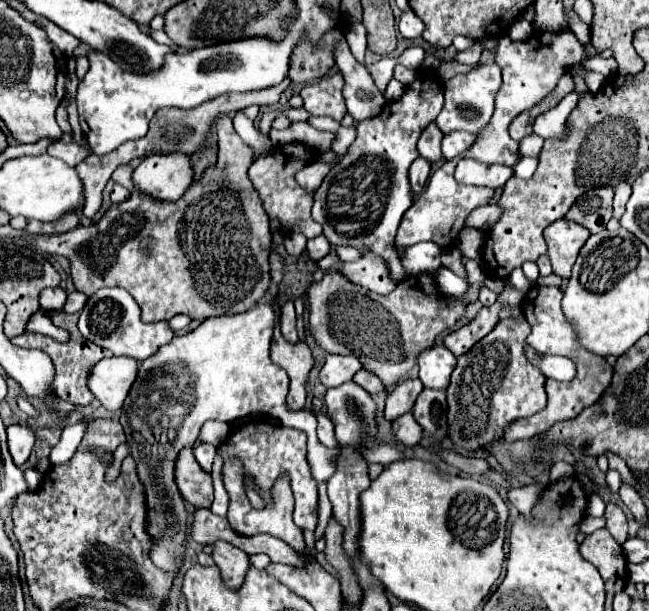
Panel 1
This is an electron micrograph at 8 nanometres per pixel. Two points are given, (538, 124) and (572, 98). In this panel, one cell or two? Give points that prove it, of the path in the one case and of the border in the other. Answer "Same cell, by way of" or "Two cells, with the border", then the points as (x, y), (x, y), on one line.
Same cell, by way of (541, 124)

